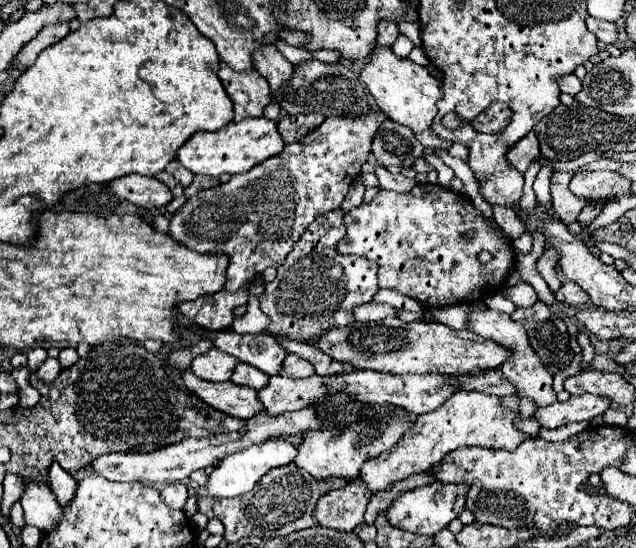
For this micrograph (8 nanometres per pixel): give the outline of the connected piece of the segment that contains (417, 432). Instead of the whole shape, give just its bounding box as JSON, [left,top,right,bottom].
[359,391,525,495]

